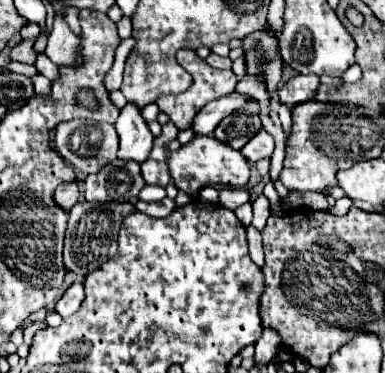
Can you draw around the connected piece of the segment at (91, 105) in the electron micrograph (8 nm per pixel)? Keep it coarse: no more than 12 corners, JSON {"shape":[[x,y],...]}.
{"shape":[[91,89],[77,93],[79,105],[99,109],[99,101]]}

